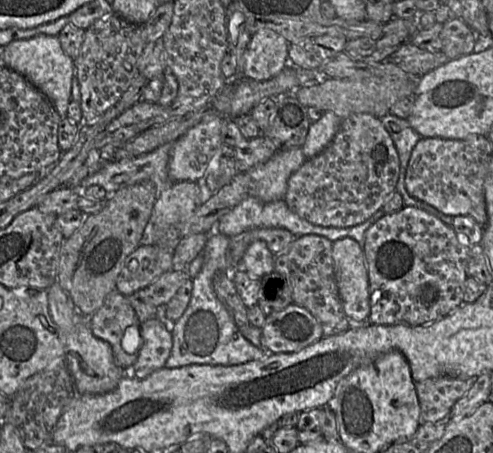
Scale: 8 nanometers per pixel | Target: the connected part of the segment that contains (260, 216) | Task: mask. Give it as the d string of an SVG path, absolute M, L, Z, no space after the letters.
M248 196L244 200L242 200L237 206L235 206L231 211L224 214L219 219L214 231L221 233L225 236L232 237L253 228L282 228L290 231L296 237L314 234L325 237L331 242L335 242L336 240L344 237L349 237L356 240L363 248L365 241L365 233L367 229L384 215L385 213L380 209L376 213L374 213L369 219L353 227L335 228L328 226L319 226L314 225L307 220L299 217L296 213L290 210L290 208L283 200L263 202L256 197Z

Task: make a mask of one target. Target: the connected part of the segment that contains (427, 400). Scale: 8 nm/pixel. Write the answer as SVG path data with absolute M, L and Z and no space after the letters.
M443 376L415 383L421 423L444 423L456 401L472 387L474 379Z

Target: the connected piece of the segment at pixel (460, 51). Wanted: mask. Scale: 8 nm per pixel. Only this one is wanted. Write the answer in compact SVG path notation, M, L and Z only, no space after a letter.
M449 18L442 24L441 52L448 60L454 60L474 51L476 33L461 19Z

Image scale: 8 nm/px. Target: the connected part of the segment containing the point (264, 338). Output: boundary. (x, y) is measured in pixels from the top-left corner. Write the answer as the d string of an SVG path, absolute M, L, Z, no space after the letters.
M293 302L285 309L267 316L261 328L261 345L270 354L298 352L323 338L318 320L305 308Z

